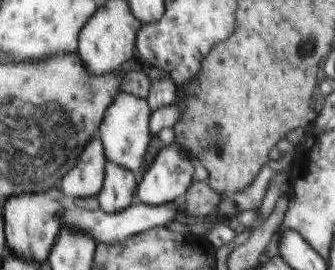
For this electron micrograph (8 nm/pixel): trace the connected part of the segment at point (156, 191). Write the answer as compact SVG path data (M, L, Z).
M178 143L161 149L149 169L143 173L137 189L138 202L147 206L163 206L183 200L191 187L193 173L188 159Z

